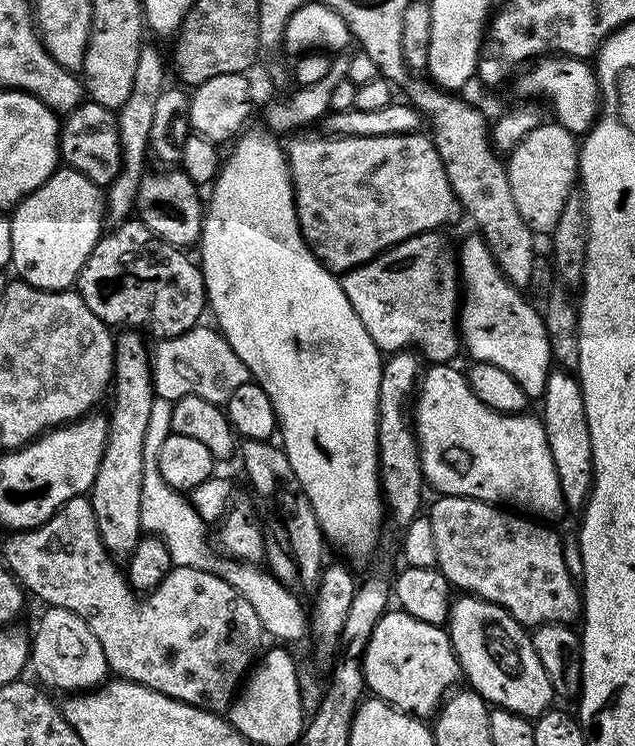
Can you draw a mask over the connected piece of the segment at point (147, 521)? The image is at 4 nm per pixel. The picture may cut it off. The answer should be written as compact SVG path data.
M160 396L153 399L150 406L150 422L146 425L146 436L142 446L144 469L142 470L142 529L145 533L157 536L170 552L173 565L178 568L197 568L214 573L218 578L230 582L250 606L254 606L254 614L258 614L258 622L265 633L273 636L273 641L304 640L308 630L309 613L300 605L300 600L291 592L287 583L277 580L271 571L263 570L253 563L243 560L225 558L219 551L212 552L212 544L208 541L209 525L199 516L189 497L183 492L176 492L158 474L158 450L162 450L162 442L171 436L173 401Z

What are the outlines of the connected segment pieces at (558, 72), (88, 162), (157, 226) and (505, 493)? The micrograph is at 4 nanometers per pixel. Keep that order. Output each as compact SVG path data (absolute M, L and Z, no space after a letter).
M555 54L541 56L535 62L529 63L515 80L516 88L522 95L541 96L542 99L548 100L553 114L556 115L553 116L555 123L561 124L578 138L583 137L596 123L600 110L600 87L593 65L587 59Z
M81 102L72 112L67 113L60 126L59 159L67 167L86 174L90 182L101 186L112 184L122 166L122 146L116 112L106 106Z
M183 170L145 171L140 179L136 195L135 215L159 240L181 250L188 250L199 241L200 231L204 228L205 201L200 200L201 189Z
M451 363L432 364L423 373L418 395L414 400L414 431L420 448L420 465L425 481L432 484L442 496L469 496L484 500L487 504L507 506L544 522L565 511L562 486L558 486L558 470L554 470L554 458L550 458L550 446L546 442L544 425L529 414L505 414L490 410L470 390L467 375L452 368Z

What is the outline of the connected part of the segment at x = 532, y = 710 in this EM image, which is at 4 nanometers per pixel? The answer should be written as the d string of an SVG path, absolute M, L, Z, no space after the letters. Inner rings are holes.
M457 595L448 609L446 631L452 640L452 648L456 651L463 679L468 679L472 683L469 684L471 691L487 700L489 705L505 708L529 718L540 716L553 707L554 693L550 678L546 678L546 670L542 667L538 654L534 654L531 635L526 631L525 625L519 624L505 608L491 604L480 596Z

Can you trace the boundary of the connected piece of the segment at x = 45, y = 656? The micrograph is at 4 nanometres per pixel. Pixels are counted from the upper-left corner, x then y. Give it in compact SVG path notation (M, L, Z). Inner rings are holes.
M49 605L43 610L30 640L29 665L37 676L35 679L47 689L65 692L81 692L99 687L107 679L110 669L102 646L91 633L90 626L78 614L62 607Z

